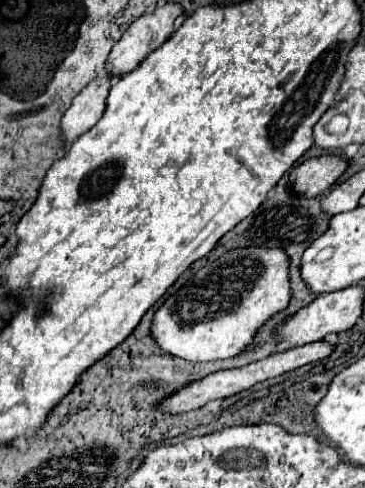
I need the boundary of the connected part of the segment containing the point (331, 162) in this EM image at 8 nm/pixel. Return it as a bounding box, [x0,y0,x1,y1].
[289,156,347,198]

